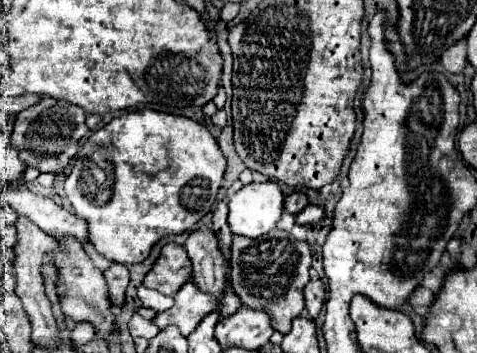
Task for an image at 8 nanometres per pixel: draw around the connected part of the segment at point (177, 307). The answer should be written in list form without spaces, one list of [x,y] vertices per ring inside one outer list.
[[[186,283],[176,295],[174,295],[174,305],[168,311],[162,311],[156,315],[154,323],[160,329],[166,329],[170,325],[176,325],[184,337],[188,337],[198,323],[216,309],[216,299],[200,293],[194,283]]]

